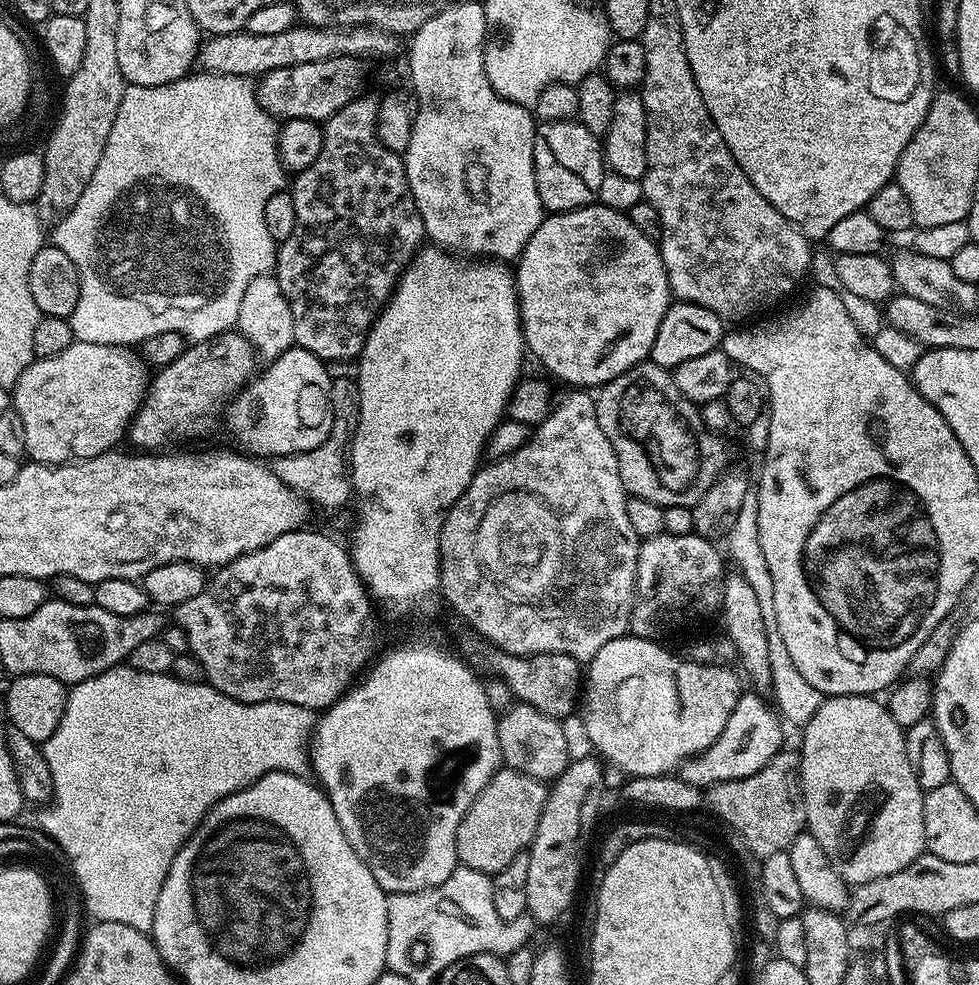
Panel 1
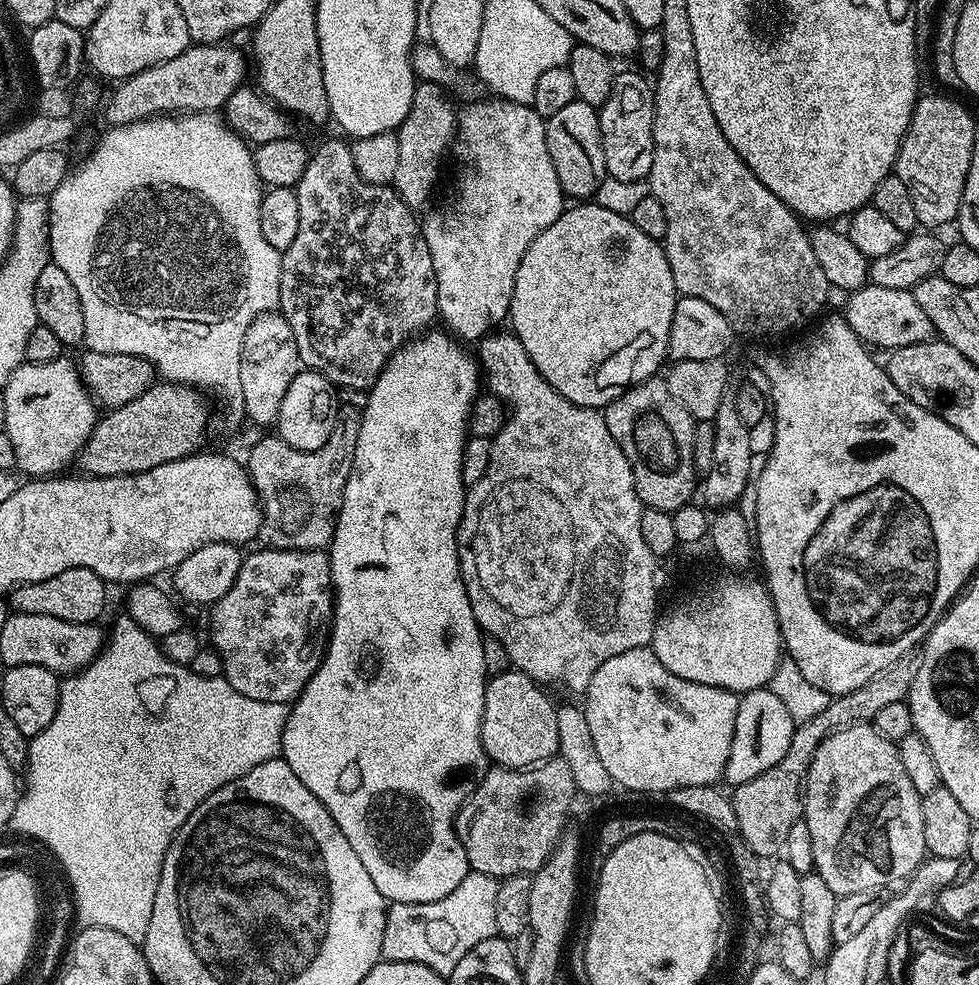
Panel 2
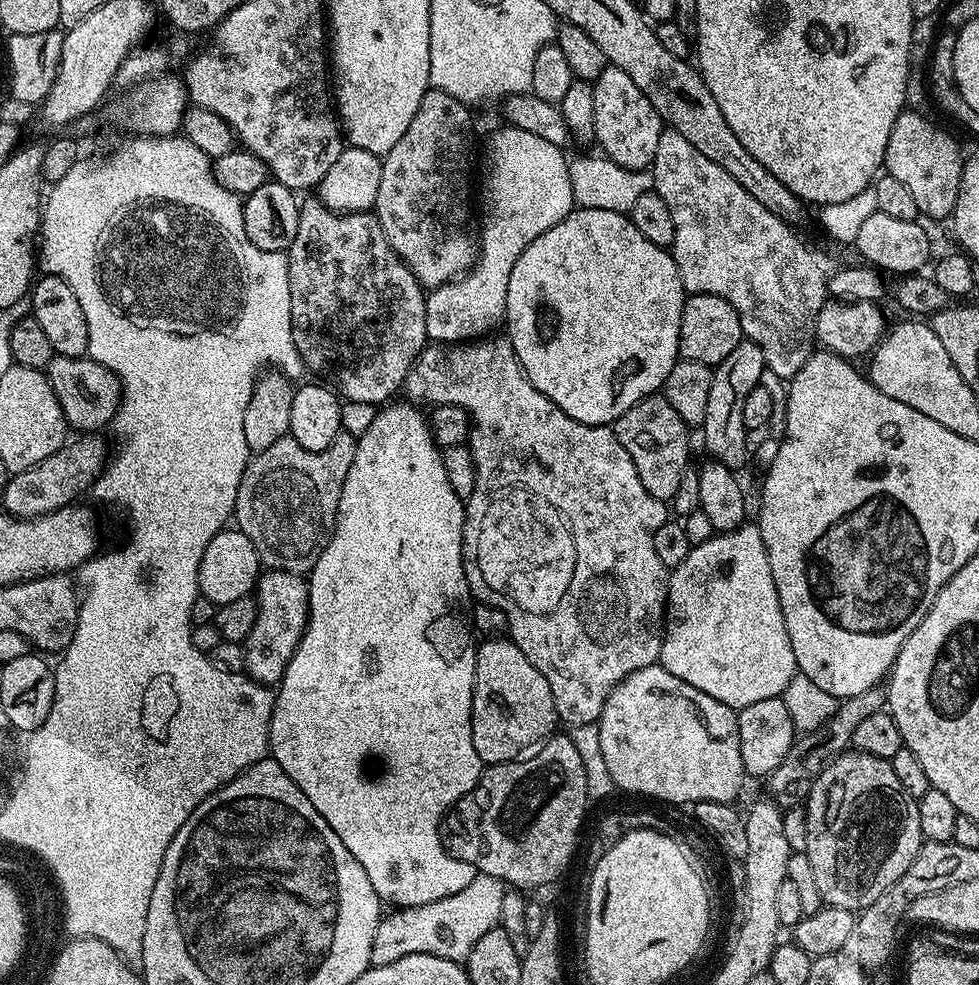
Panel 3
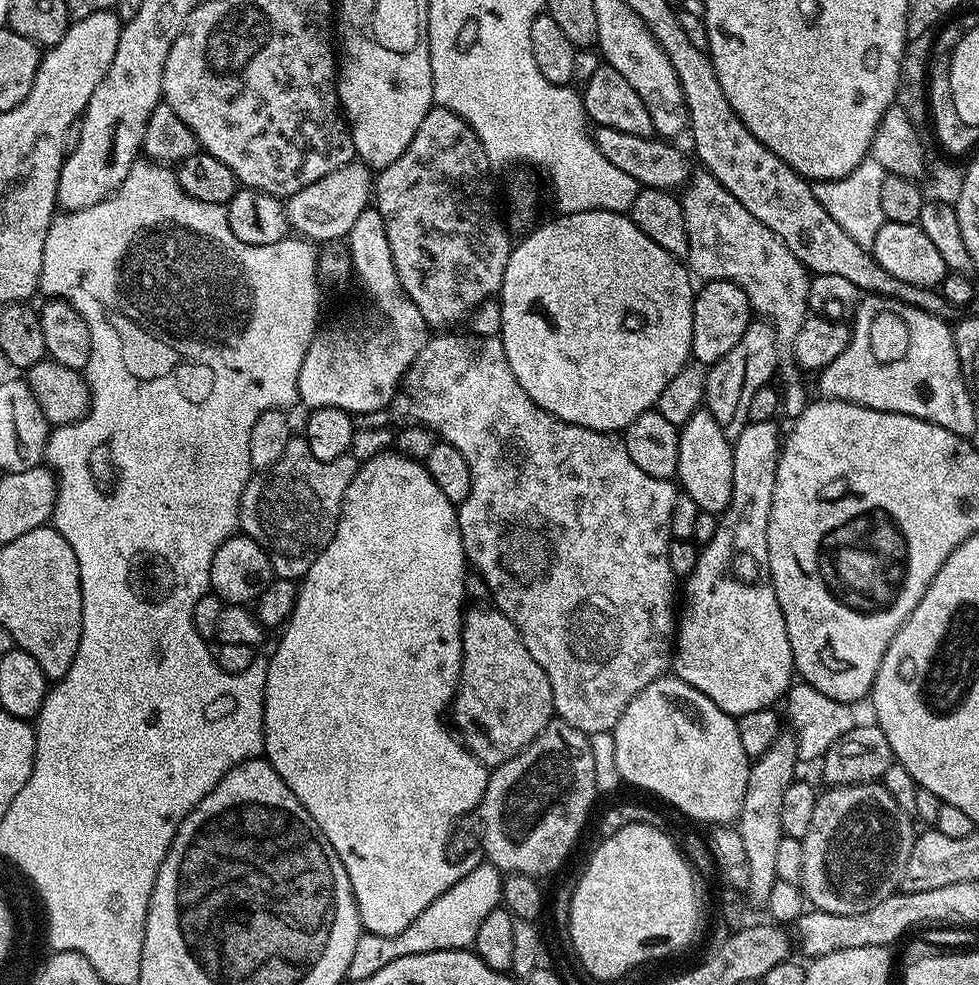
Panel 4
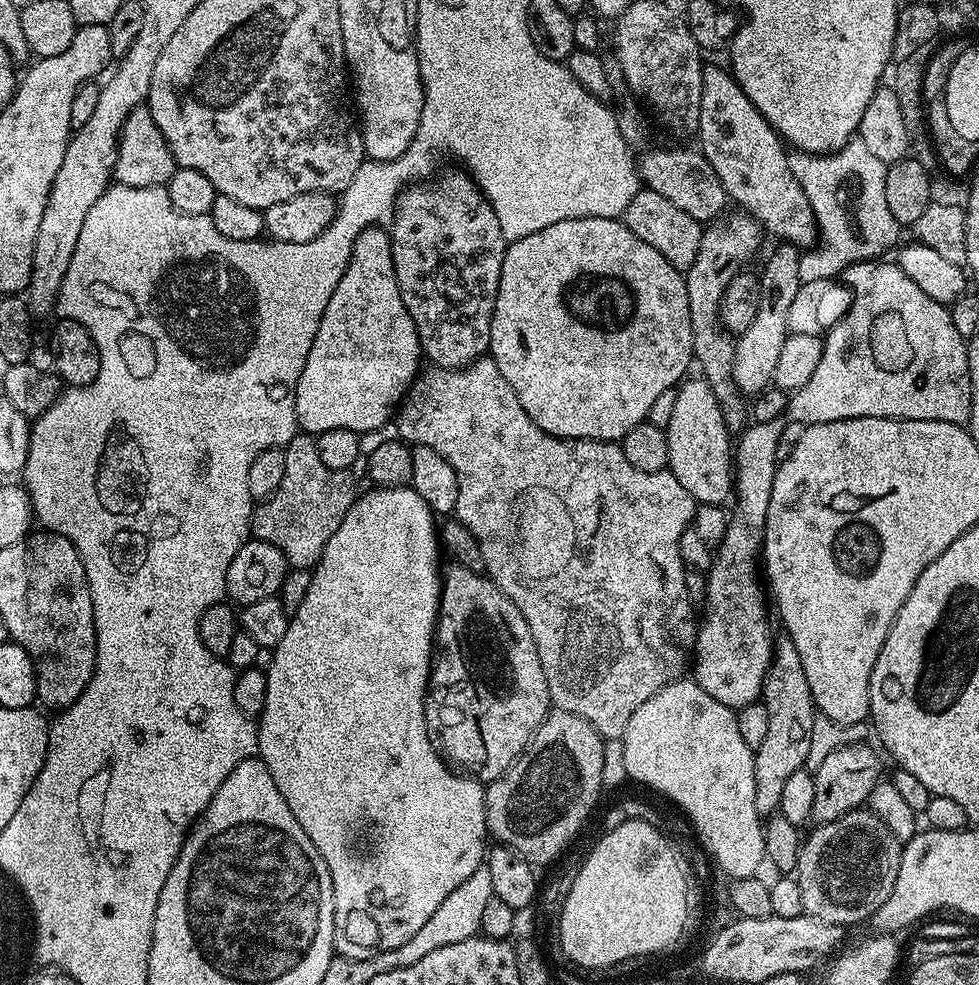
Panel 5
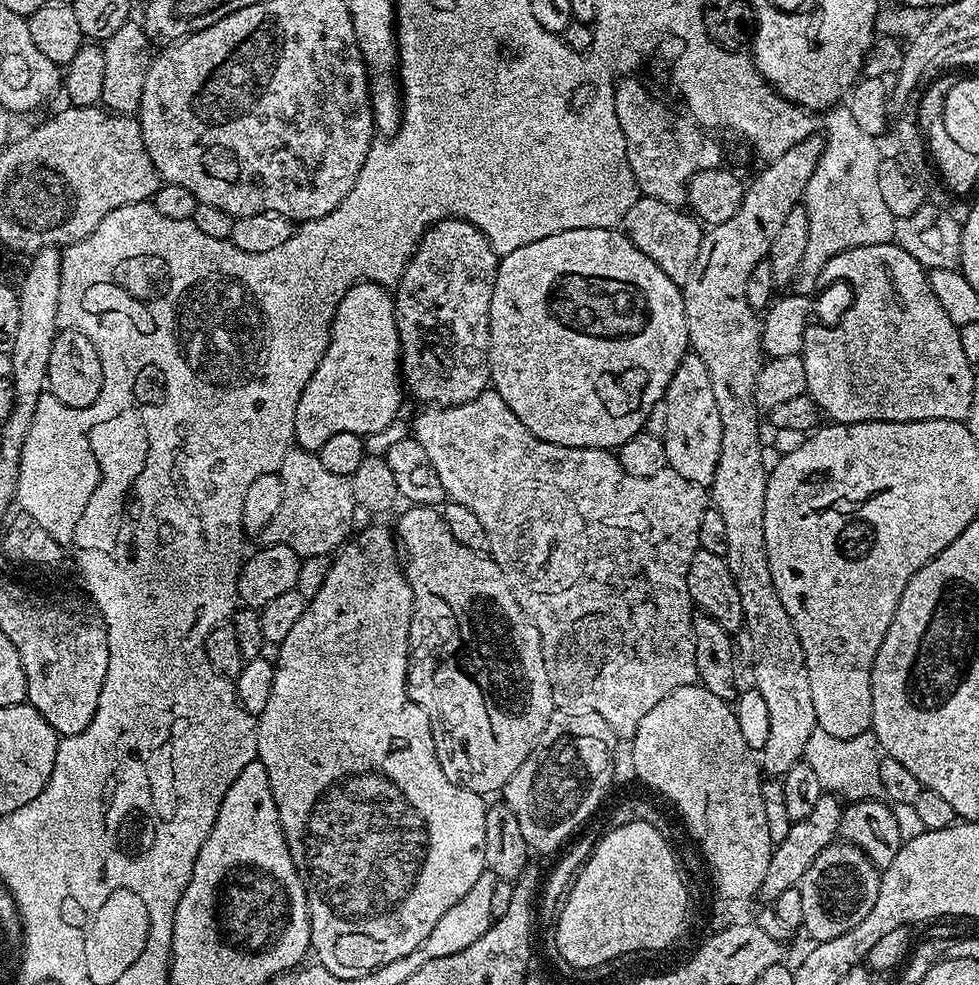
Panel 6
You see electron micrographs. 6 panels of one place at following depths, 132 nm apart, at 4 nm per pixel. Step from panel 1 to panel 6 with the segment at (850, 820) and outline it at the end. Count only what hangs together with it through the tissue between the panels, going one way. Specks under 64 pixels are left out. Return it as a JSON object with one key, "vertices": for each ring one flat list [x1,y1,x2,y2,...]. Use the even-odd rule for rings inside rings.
{"vertices":[[834,842,814,858,810,870,802,874,798,885,802,894,802,922,804,923,803,931,809,932,813,936,813,941,821,941,830,938,837,938,839,935,846,934,847,931,853,930,870,914,870,910,877,901,880,884,881,869,876,867,875,862,861,850,856,844,847,842]]}

